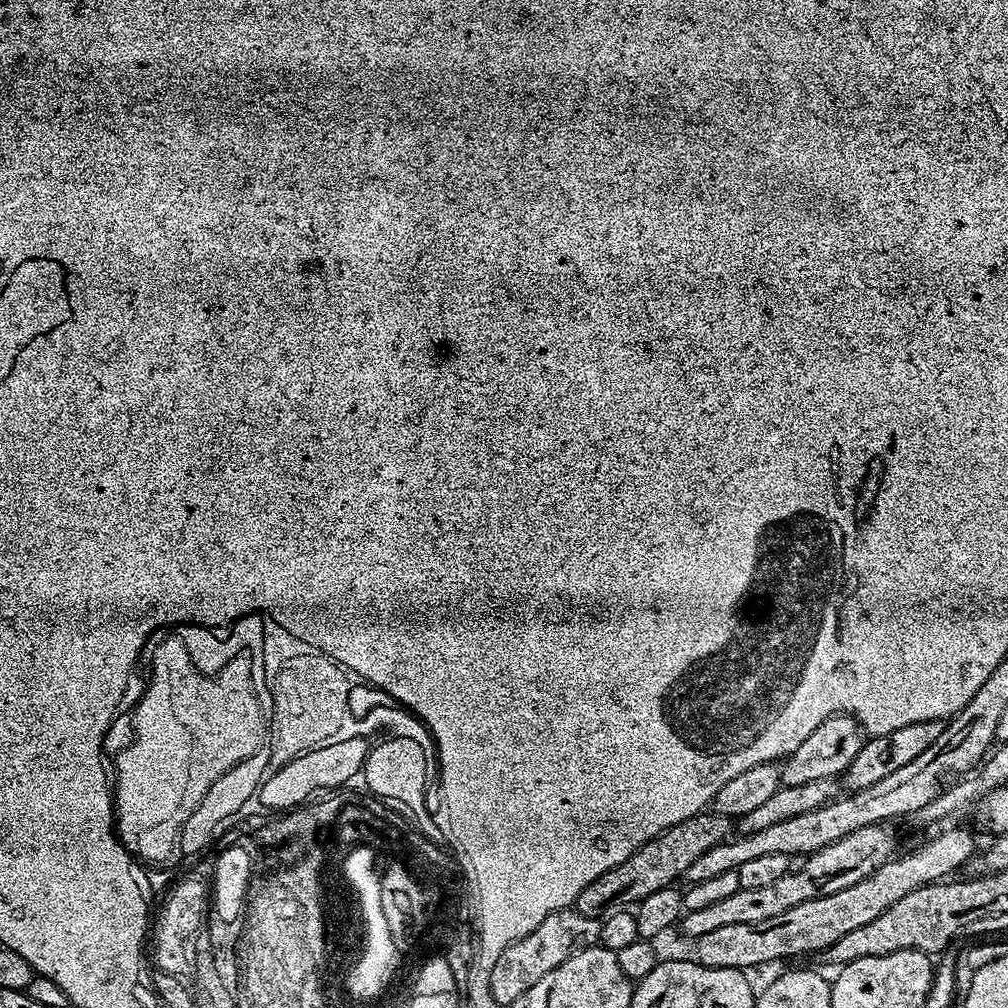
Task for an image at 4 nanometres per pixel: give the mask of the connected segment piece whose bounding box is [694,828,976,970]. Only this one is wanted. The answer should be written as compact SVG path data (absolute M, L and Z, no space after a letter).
M948 828L945 832L940 832L937 836L926 841L908 852L905 856L897 855L891 860L887 860L874 874L862 878L862 882L854 882L854 886L846 886L846 890L838 890L838 894L830 894L826 898L813 898L810 902L802 902L798 906L793 906L791 910L785 910L783 914L777 914L775 918L766 918L762 922L745 922L735 926L722 926L718 930L702 934L695 937L696 953L694 959L696 963L707 968L739 968L749 970L756 968L759 964L772 964L775 960L788 960L791 956L804 956L807 952L823 954L827 948L834 946L838 938L850 934L850 930L858 930L861 926L866 926L866 922L878 918L878 914L886 914L894 902L906 898L914 890L918 890L927 884L944 882L953 875L952 872L959 864L964 864L976 852L976 836L968 828Z

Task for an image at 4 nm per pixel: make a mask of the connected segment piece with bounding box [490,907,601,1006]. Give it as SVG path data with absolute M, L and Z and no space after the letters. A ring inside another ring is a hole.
M575 907L554 910L526 934L526 938L518 938L506 950L498 954L498 962L494 962L494 970L490 970L490 994L494 994L494 1002L502 1006L511 1006L530 986L536 985L541 978L546 978L550 970L558 970L566 958L578 954L587 948L595 948L600 941L601 921L597 918L586 918L576 912Z

